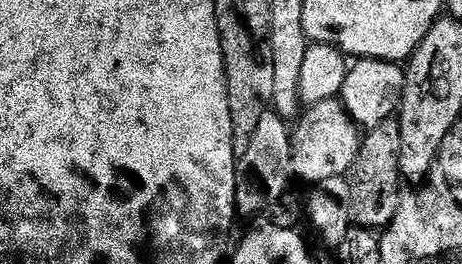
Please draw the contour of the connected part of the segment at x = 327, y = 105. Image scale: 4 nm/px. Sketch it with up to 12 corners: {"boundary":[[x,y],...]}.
{"boundary":[[342,99],[310,105],[291,134],[292,177],[347,176],[361,129]]}

